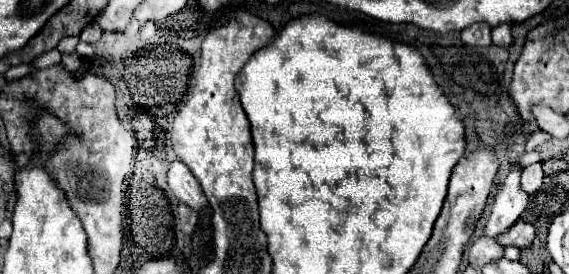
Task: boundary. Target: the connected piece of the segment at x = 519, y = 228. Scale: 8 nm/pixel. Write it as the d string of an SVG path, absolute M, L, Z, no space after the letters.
M517 221L509 231L501 233L501 235L497 237L497 243L503 245L503 247L513 245L513 247L523 249L523 247L529 247L529 245L533 243L533 239L535 239L535 229L533 229L533 225L529 225L529 223L525 223L525 221Z

